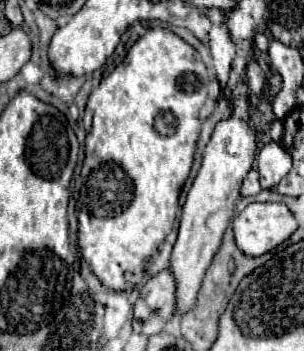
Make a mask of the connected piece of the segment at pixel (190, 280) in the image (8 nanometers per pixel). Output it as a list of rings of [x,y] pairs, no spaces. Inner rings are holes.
[[[242,117],[222,119],[216,125],[204,149],[202,167],[182,207],[180,231],[170,259],[170,269],[176,277],[178,313],[186,313],[196,301],[196,293],[204,279],[204,271],[208,269],[212,257],[216,255],[222,243],[222,235],[230,223],[230,217],[234,215],[236,201],[240,199],[240,185],[248,175],[248,171],[252,169],[254,157],[256,157],[256,133],[250,121]]]

